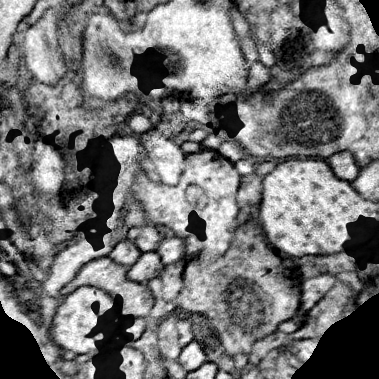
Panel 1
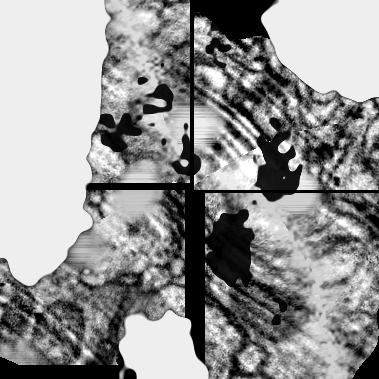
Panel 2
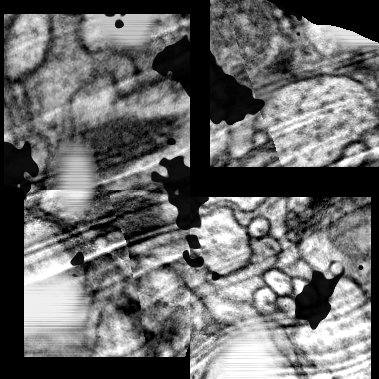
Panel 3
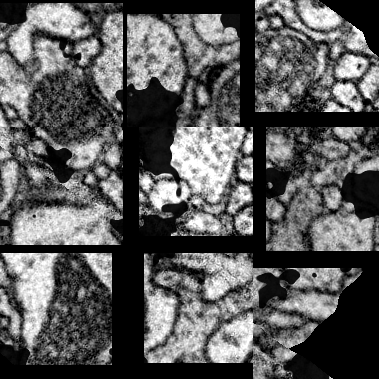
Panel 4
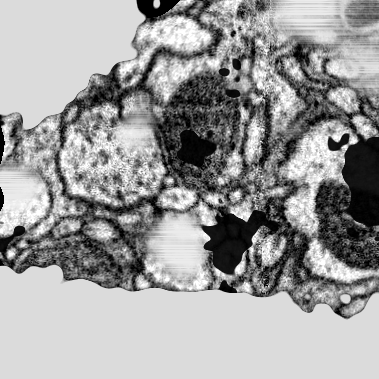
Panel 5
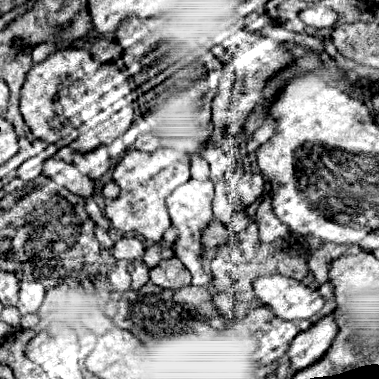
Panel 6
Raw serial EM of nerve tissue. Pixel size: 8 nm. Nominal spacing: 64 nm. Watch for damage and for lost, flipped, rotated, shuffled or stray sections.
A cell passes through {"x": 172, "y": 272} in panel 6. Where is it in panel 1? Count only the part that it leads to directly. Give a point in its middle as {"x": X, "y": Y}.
{"x": 123, "y": 253}

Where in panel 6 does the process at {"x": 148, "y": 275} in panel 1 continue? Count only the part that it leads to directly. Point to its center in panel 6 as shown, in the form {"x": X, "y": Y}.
{"x": 139, "y": 272}

